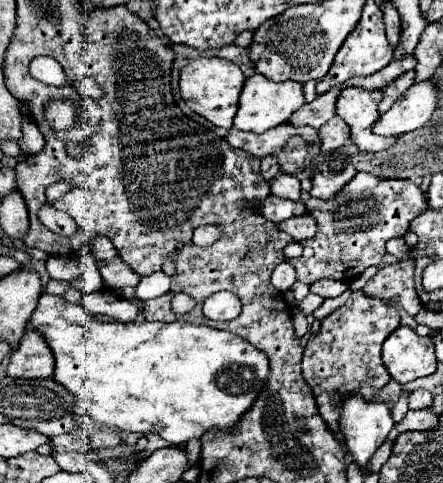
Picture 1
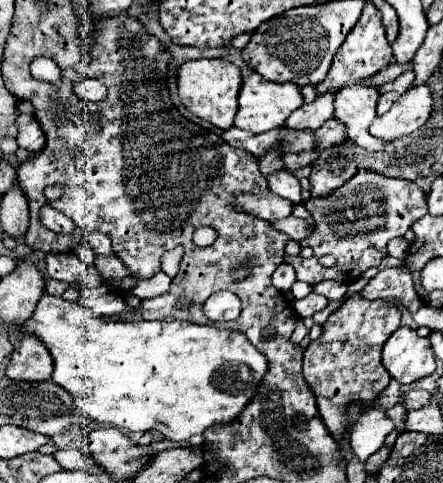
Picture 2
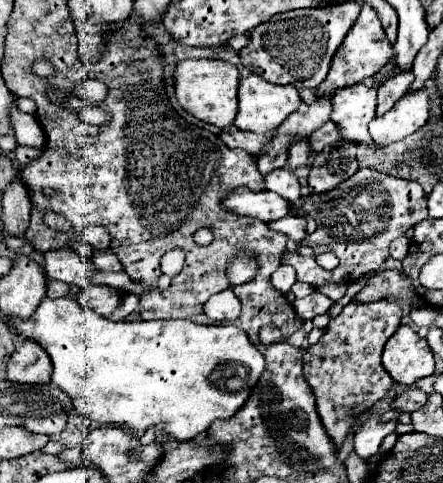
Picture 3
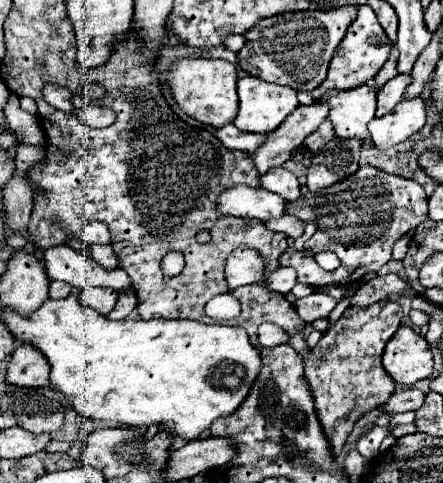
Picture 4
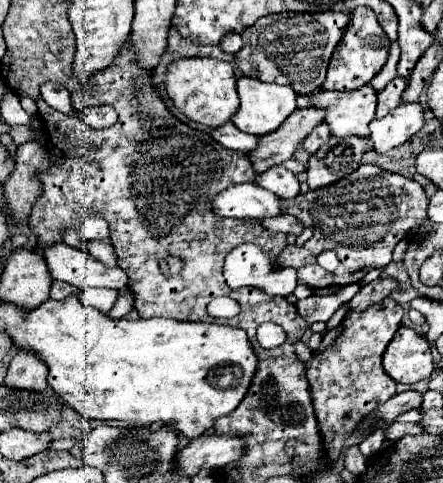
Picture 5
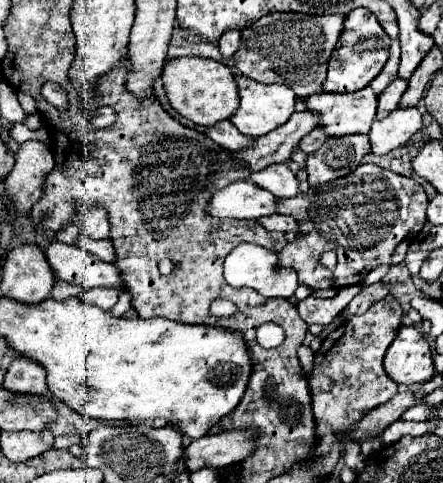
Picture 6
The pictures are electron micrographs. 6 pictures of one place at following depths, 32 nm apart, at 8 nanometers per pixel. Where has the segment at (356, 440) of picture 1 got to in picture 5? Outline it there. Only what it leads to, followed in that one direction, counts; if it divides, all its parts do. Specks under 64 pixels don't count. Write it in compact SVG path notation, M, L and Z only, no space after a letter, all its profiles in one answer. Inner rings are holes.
M376 428L374 432L370 432L362 442L360 442L360 452L368 458L374 452L378 452L382 448L382 440L384 440L384 430Z

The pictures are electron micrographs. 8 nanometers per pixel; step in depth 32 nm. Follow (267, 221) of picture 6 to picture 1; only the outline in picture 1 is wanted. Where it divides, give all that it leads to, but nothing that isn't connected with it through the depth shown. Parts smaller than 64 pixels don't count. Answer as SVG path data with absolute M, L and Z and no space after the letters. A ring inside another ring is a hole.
M298 216L298 218L290 218L290 220L284 220L280 224L276 224L282 232L290 234L296 242L302 242L306 238L312 238L314 232L316 232L316 220L312 216Z

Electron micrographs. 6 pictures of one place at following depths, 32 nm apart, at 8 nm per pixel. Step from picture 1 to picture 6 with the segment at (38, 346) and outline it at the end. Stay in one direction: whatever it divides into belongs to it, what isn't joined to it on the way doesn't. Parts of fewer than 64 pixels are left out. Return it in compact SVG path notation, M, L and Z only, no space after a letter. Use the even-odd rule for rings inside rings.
M16 356L4 376L4 388L14 394L42 396L46 392L46 372L32 360Z

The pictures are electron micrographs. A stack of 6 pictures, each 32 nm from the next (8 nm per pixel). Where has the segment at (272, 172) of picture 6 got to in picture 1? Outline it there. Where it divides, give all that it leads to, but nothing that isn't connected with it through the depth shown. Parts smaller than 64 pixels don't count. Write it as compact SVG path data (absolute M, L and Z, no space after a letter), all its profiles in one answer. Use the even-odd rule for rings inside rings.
M280 172L276 178L270 180L270 190L272 194L280 196L280 198L288 198L288 200L300 200L300 180L292 174Z

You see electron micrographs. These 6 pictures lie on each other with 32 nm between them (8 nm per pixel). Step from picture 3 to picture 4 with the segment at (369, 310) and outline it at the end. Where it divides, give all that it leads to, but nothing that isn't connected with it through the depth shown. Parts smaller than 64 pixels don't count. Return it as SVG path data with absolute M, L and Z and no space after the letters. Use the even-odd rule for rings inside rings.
M380 300L368 308L350 306L344 316L322 334L318 346L312 348L304 360L304 376L312 388L316 414L334 458L340 454L354 424L394 394L396 382L382 366L382 352L398 330L400 320L402 306L392 300Z

